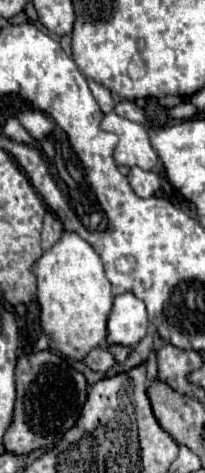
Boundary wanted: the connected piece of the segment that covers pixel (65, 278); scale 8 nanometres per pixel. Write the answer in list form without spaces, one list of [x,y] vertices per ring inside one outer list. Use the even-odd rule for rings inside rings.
[[[64,232],[34,264],[34,274],[38,278],[40,322],[48,336],[50,350],[62,352],[72,360],[84,360],[90,348],[100,348],[102,342],[106,342],[106,320],[114,302],[112,284],[104,274],[100,256],[78,234]]]

